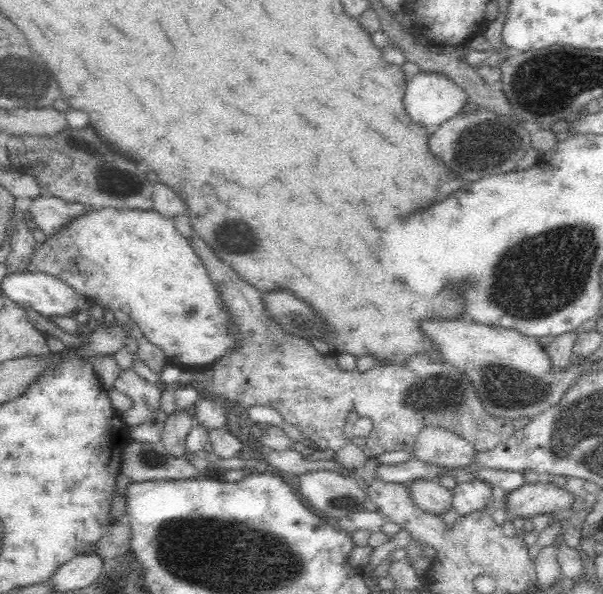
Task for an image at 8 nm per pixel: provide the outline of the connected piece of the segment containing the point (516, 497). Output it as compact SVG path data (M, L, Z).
M541 478L513 489L508 496L509 511L506 512L511 517L528 518L573 508L576 501L577 496L571 490L562 488L555 481Z

